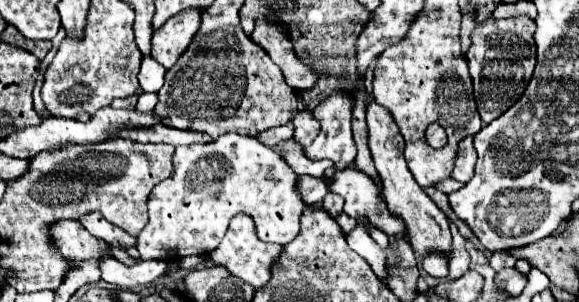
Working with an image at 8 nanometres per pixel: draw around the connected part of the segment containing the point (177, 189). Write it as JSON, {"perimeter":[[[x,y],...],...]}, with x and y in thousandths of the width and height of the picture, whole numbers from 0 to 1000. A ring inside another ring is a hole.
{"perimeter":[[[390,440],[380,460],[390,460],[394,480],[387,480],[387,467],[366,467],[359,480],[304,487],[297,533],[301,566],[311,573],[301,579],[297,566],[290,593],[263,626],[256,659],[259,732],[235,798],[245,864],[307,864],[314,851],[370,831],[370,818],[383,798],[397,725],[411,705],[425,705],[439,725],[446,791],[459,805],[497,811],[515,778],[522,719],[522,659],[511,626],[515,579],[473,493],[453,480],[439,454]],[[352,493],[383,493],[383,593],[359,606],[345,606],[339,593],[335,553],[345,546],[345,526],[352,526]]]}

